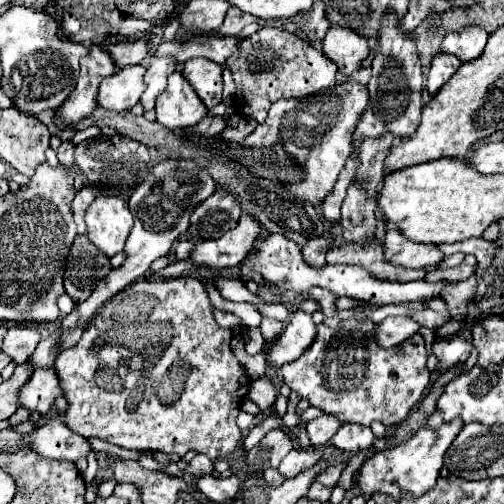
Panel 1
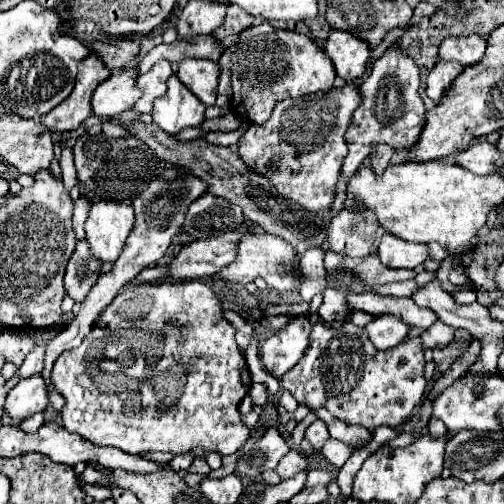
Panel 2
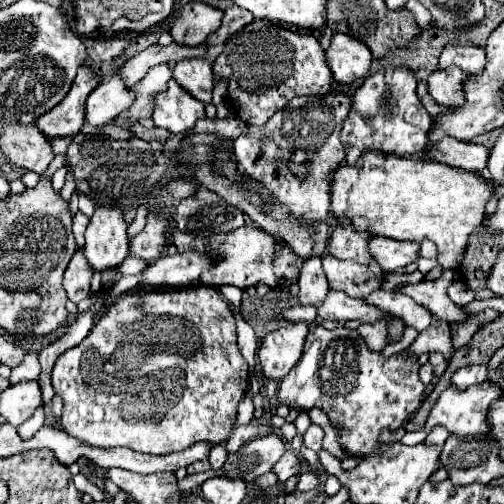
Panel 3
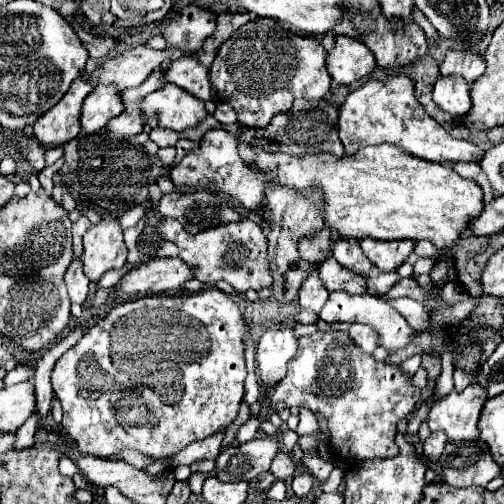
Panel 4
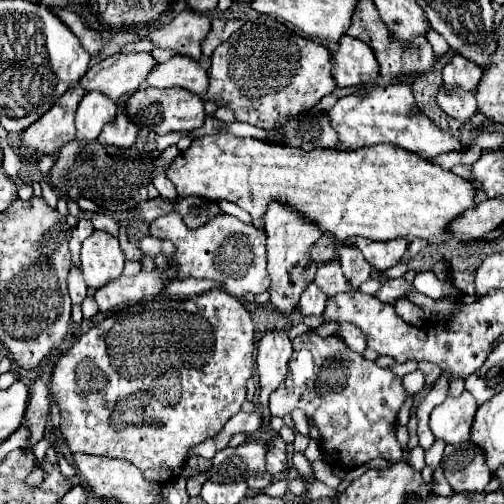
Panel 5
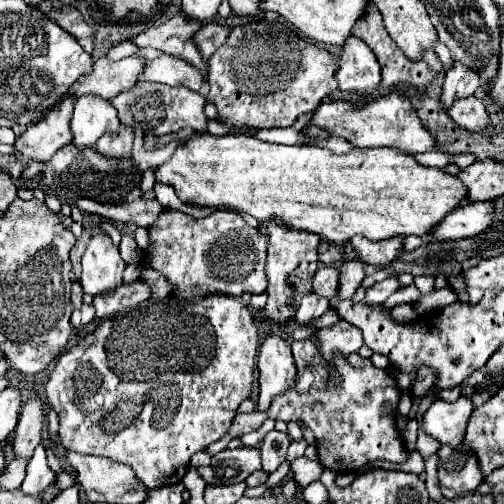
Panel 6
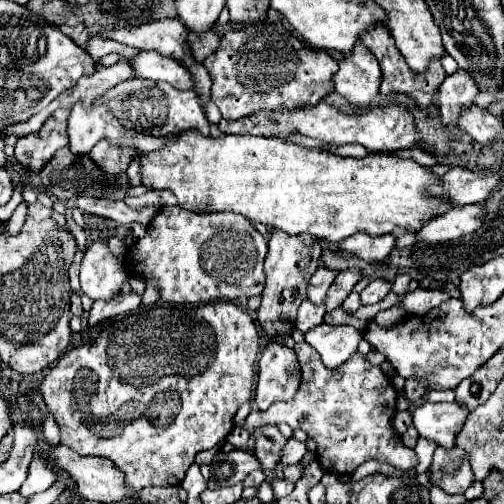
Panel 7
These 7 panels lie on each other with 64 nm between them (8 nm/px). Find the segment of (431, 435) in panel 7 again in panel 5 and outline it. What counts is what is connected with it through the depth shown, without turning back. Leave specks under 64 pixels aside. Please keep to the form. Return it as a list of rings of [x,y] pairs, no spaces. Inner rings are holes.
[[[464,392],[460,398],[448,396],[440,406],[430,414],[430,430],[438,440],[446,444],[466,442],[470,436],[470,426],[474,420],[478,404],[470,392]]]

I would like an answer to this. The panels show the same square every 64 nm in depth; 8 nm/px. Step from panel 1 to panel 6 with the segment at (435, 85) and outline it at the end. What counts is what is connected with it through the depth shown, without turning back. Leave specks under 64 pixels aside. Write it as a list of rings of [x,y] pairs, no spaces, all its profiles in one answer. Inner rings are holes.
[[[474,96],[460,100],[460,104],[452,104],[452,112],[448,112],[448,116],[468,132],[484,134],[488,128],[488,110]]]

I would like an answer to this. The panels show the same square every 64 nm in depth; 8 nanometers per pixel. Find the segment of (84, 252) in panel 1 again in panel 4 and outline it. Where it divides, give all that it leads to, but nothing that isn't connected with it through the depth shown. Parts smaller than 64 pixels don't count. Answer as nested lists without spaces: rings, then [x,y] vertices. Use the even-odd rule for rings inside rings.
[[[74,260],[64,276],[64,282],[68,286],[68,296],[74,304],[84,304],[86,296],[88,296],[88,286],[90,286],[90,280],[84,276],[84,270],[82,270],[82,262],[80,260]]]

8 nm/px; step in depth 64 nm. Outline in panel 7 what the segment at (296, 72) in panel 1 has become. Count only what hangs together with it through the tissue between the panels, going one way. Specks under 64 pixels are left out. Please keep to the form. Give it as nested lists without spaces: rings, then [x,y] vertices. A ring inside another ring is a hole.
[[[260,24],[226,32],[214,54],[202,62],[214,82],[212,102],[226,120],[238,120],[260,110],[316,106],[334,90],[332,76],[338,62],[330,54],[306,46],[282,24]]]

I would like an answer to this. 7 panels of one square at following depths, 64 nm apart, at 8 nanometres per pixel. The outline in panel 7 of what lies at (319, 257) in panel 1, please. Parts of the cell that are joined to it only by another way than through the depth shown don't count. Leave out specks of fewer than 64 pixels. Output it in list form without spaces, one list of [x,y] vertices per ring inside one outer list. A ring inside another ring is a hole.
[[[304,300],[298,308],[298,316],[296,316],[296,328],[306,334],[310,328],[318,326],[318,324],[324,324],[324,314],[326,314],[326,308],[320,304],[312,304],[310,300]]]

